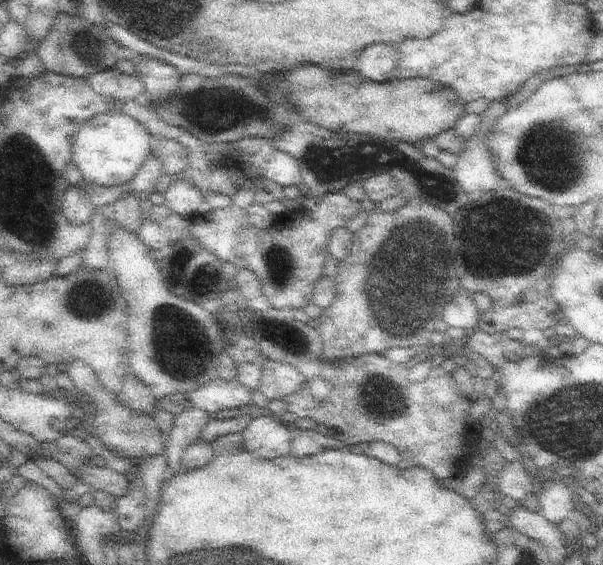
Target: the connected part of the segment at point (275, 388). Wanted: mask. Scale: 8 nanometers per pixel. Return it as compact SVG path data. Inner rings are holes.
M267 359L259 392L268 398L268 401L283 400L286 396L300 392L305 383L304 376L290 364Z

